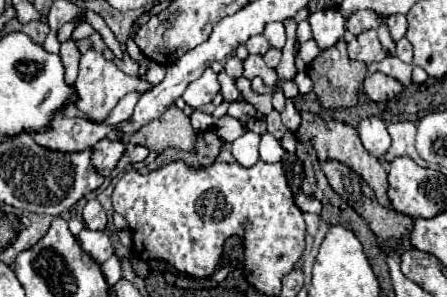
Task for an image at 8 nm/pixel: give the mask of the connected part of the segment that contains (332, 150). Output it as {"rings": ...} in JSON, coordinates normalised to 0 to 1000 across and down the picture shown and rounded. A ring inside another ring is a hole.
{"rings":[[[676,380],[676,421],[662,441],[662,461],[671,475],[698,475],[702,481],[702,502],[711,515],[711,542],[747,535],[747,542],[765,542],[770,556],[792,569],[837,636],[846,684],[855,684],[855,697],[864,697],[864,704],[881,704],[872,690],[872,670],[868,670],[868,582],[864,582],[859,556],[814,502],[814,488],[805,481],[801,441],[792,428],[783,428],[774,414],[752,414],[752,407],[725,407],[702,380]]]}

